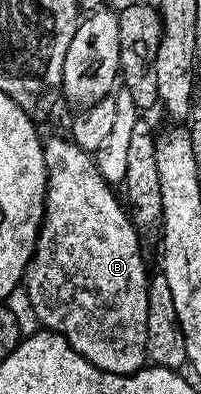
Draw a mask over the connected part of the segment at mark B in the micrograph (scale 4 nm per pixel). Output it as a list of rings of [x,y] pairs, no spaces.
[[[47,137],[42,143],[44,152],[44,164],[46,165],[46,210],[42,214],[42,227],[38,233],[38,239],[34,245],[34,254],[30,258],[30,263],[26,269],[24,279],[24,289],[28,292],[28,300],[32,300],[32,308],[36,308],[36,316],[39,323],[45,329],[53,330],[55,334],[64,336],[84,360],[96,364],[104,372],[113,374],[135,374],[136,371],[143,369],[147,365],[146,357],[146,325],[148,324],[148,273],[146,266],[142,263],[142,246],[138,243],[139,231],[136,229],[129,213],[123,208],[114,196],[111,185],[100,176],[98,165],[94,163],[93,157],[87,151],[81,150],[77,144],[67,137],[49,138]]]

